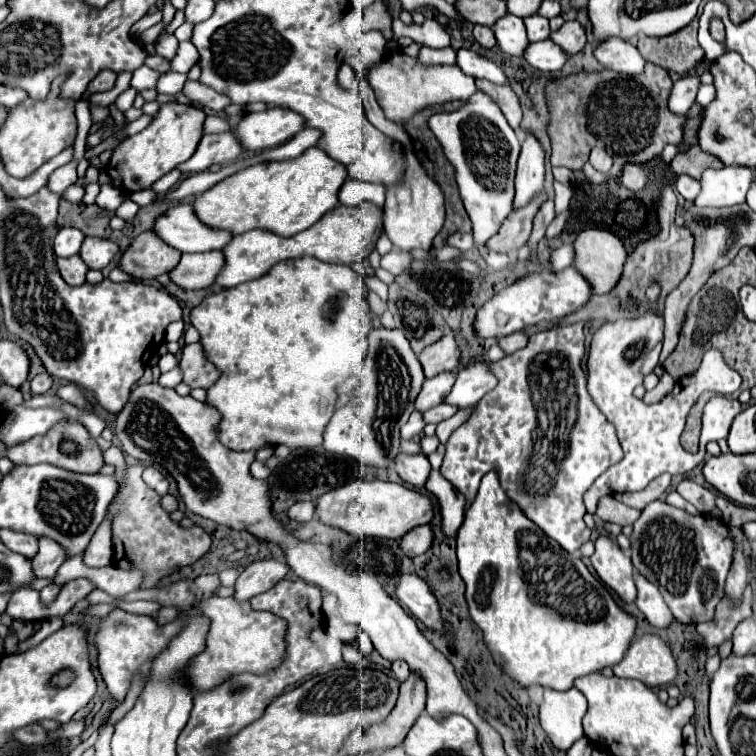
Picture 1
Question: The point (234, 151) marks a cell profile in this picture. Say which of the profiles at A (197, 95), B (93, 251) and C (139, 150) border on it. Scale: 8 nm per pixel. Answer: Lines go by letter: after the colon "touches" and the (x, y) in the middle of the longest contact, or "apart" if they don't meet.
A: apart
B: apart
C: touches (193, 154)

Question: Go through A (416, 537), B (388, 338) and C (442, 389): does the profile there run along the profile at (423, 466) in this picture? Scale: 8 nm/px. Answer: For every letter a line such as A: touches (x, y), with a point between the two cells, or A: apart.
A: apart
B: touches (394, 459)
C: apart

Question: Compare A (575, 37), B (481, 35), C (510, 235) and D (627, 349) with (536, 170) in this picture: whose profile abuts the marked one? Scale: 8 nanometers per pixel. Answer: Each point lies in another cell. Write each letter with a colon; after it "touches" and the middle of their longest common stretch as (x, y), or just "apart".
A: apart
B: apart
C: touches (528, 203)
D: apart

